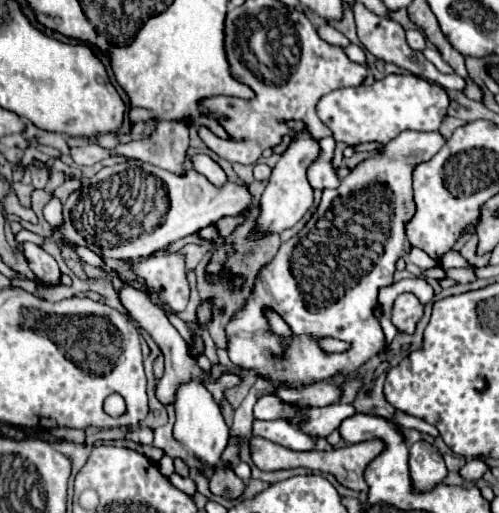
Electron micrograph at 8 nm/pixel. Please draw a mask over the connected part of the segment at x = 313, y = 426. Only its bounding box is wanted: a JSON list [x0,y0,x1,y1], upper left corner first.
[304,403,356,439]

